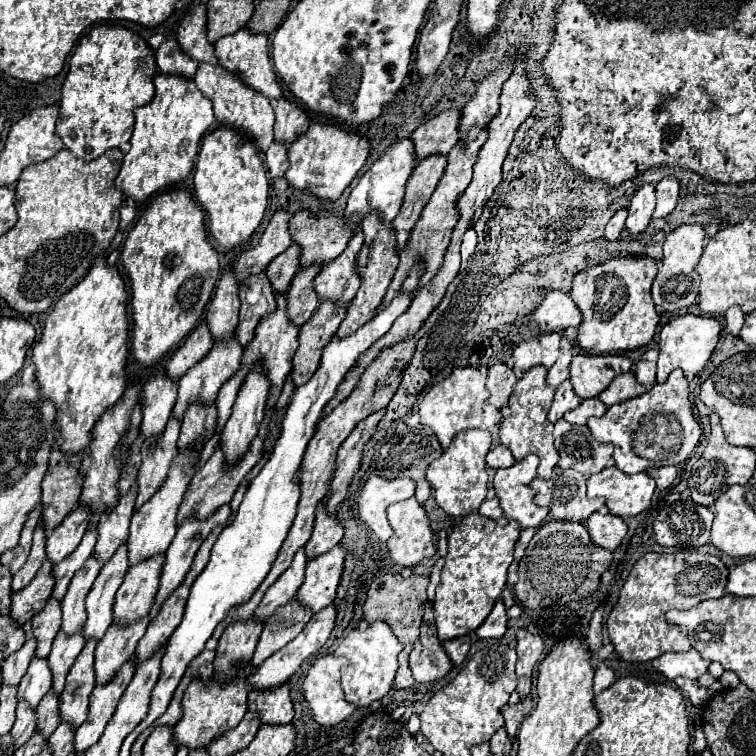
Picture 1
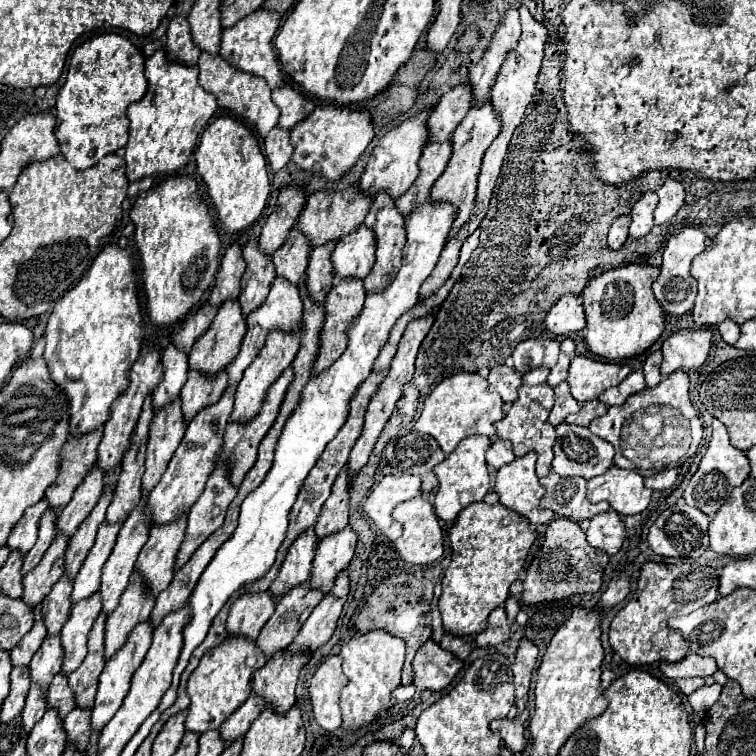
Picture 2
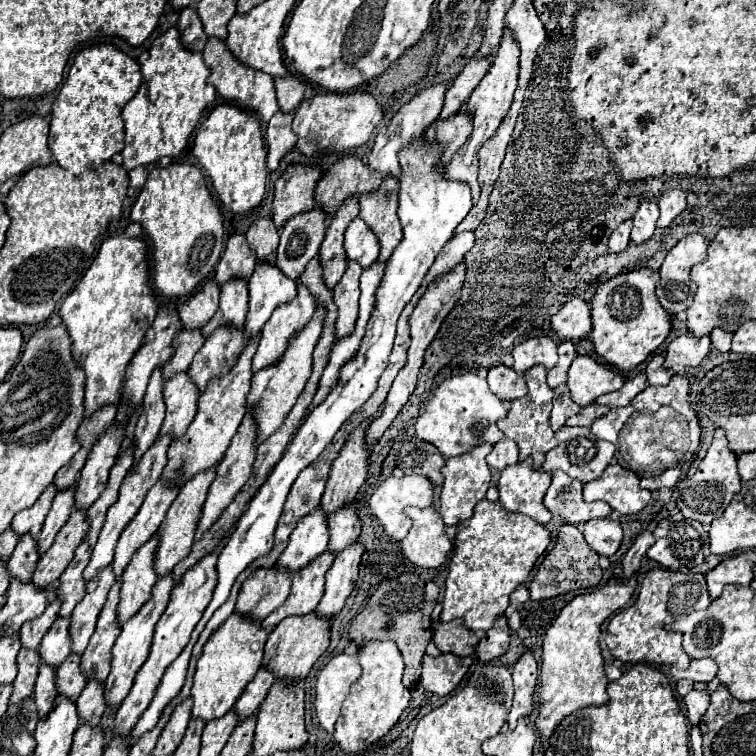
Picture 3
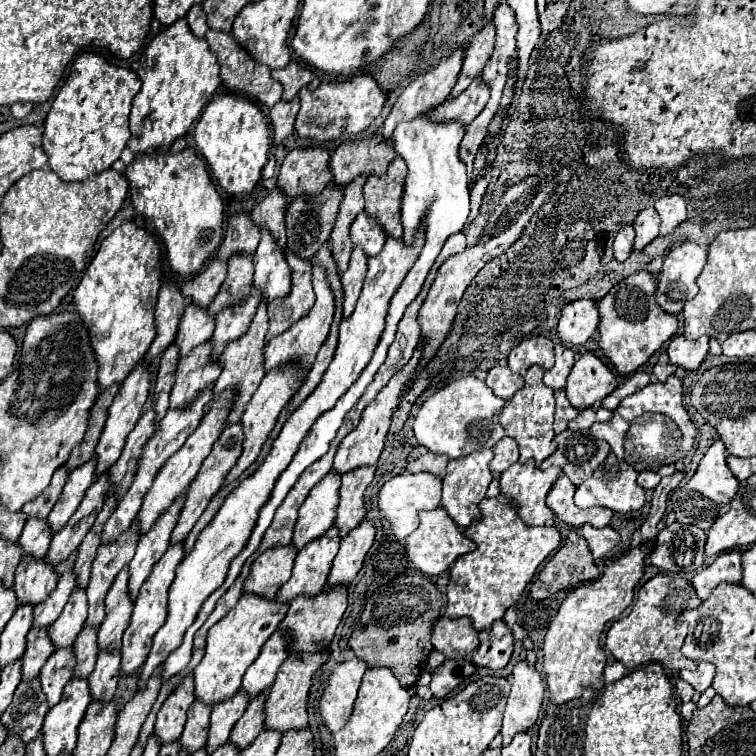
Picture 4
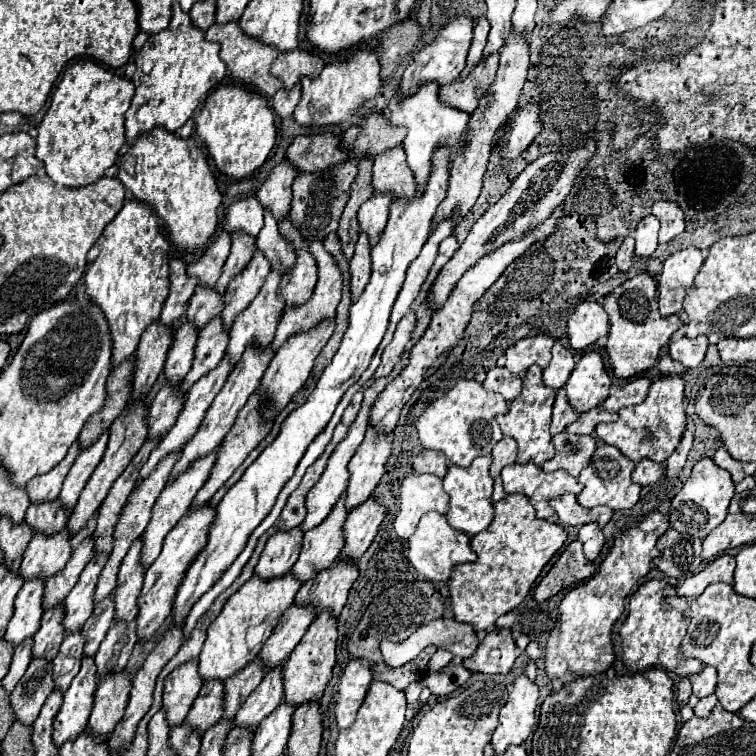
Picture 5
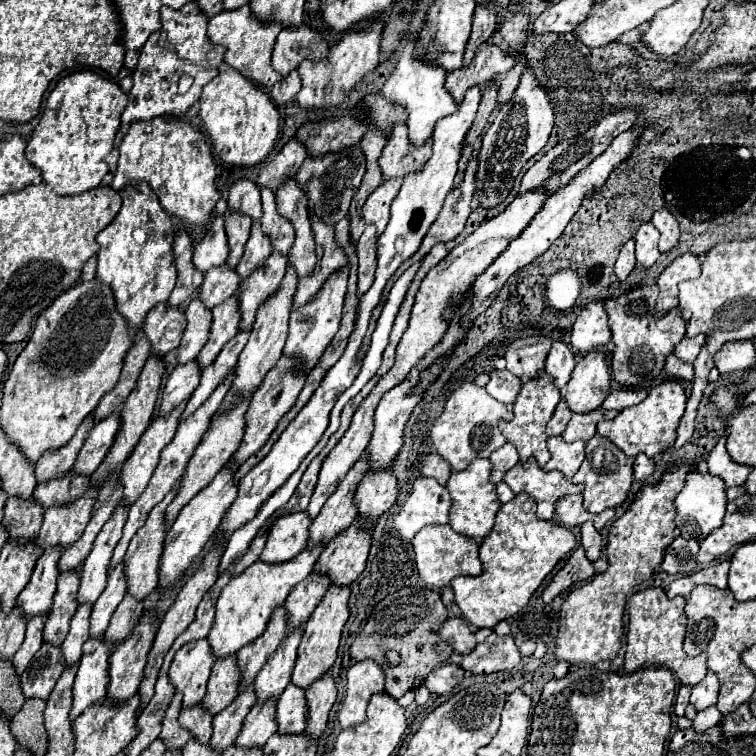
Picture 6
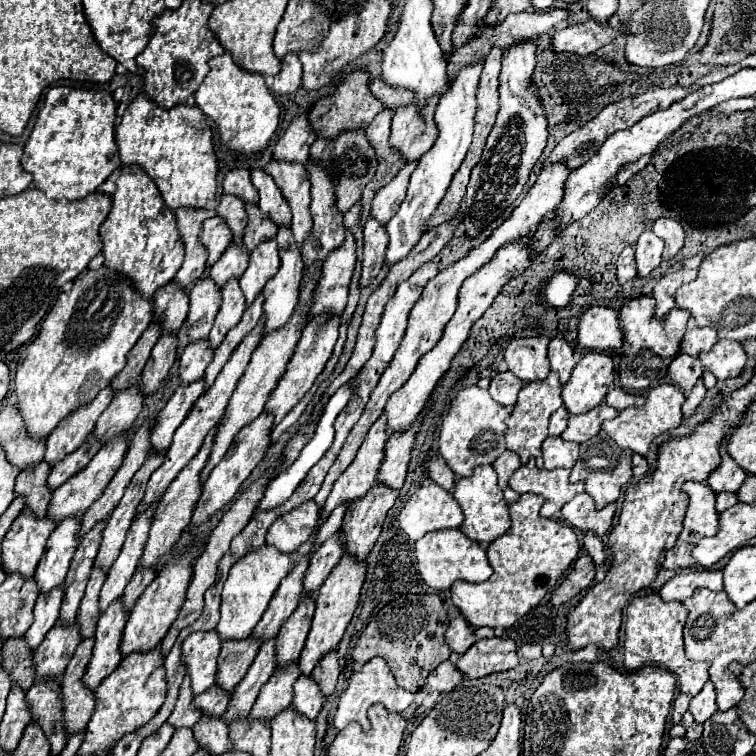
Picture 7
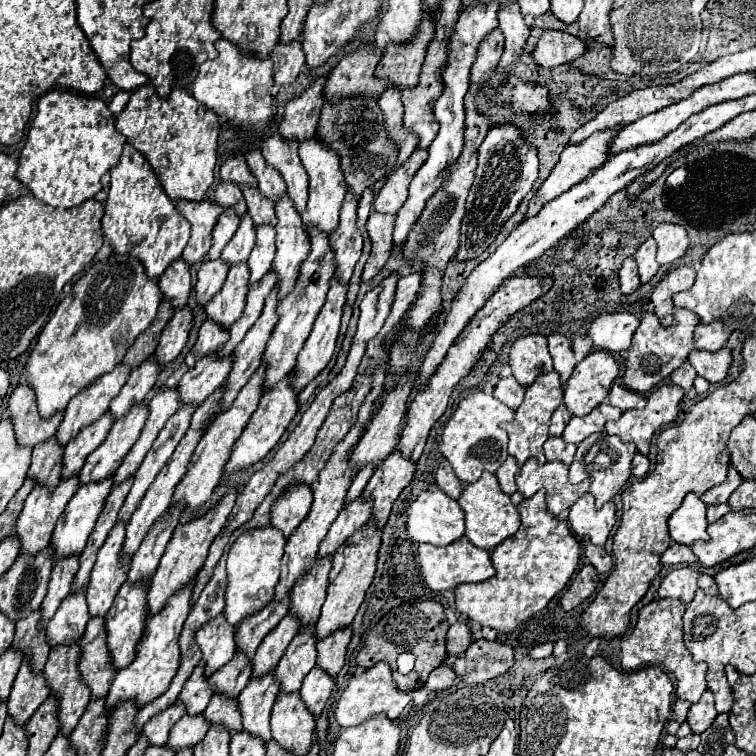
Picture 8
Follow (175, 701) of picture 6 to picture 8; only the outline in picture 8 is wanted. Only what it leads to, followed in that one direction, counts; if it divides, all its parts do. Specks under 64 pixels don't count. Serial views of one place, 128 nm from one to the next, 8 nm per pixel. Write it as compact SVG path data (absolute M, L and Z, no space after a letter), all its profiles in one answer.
M204 660L194 668L192 676L188 678L184 690L180 692L178 700L186 706L190 716L202 714L210 702L212 696L212 688L208 688L208 680L204 680Z

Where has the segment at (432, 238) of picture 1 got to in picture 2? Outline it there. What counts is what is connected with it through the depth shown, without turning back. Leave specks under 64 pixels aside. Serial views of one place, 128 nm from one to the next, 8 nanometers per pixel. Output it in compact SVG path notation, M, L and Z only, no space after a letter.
M484 102L484 104L474 104L468 110L468 116L458 124L456 132L452 134L452 158L444 170L444 174L434 182L432 186L432 200L446 200L450 204L458 206L458 216L454 220L454 226L450 230L450 236L456 234L462 224L468 220L472 208L474 208L474 200L476 200L476 178L480 172L480 164L482 164L482 156L486 152L486 148L494 142L494 138L500 134L500 118L496 116L492 102Z

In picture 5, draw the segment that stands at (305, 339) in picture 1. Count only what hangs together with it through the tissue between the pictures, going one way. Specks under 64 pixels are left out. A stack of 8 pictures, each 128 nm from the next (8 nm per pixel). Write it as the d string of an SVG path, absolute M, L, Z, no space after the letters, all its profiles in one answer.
M360 234L356 252L350 260L350 276L352 276L352 282L350 282L352 284L352 302L356 302L370 280L370 242L368 242L368 236L364 236L364 234Z

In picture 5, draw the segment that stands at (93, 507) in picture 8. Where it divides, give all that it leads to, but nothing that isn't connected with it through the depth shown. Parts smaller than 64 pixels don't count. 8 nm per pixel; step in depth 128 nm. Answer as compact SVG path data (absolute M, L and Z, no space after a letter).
M28 580L28 584L20 588L14 602L14 616L4 634L4 638L14 646L34 636L36 628L40 628L40 616L44 612L42 596L44 596L44 580Z

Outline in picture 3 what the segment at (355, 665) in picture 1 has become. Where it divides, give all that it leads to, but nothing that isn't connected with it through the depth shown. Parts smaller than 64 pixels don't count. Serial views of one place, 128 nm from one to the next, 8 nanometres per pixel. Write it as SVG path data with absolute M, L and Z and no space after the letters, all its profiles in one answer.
M370 642L358 650L358 660L362 666L360 680L350 688L342 704L342 714L336 722L334 738L346 754L358 754L366 746L372 746L398 722L402 712L410 702L410 690L402 684L402 654L394 642Z

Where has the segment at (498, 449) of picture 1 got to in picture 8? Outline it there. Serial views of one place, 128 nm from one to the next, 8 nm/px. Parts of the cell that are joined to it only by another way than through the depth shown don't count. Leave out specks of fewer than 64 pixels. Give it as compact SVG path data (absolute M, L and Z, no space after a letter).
M512 456L506 458L506 462L498 468L496 472L496 478L500 482L500 488L510 496L516 492L516 482L514 482L514 476L520 472L520 466L516 464L516 460Z

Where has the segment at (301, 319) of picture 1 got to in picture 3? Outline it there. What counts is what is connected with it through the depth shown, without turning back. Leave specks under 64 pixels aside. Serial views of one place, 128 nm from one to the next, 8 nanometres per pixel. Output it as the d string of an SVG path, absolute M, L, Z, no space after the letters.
M350 196L342 204L342 208L336 210L336 216L330 218L326 238L320 246L320 262L324 266L324 278L328 288L334 288L346 270L348 258L344 252L344 230L356 216L358 216L358 198Z

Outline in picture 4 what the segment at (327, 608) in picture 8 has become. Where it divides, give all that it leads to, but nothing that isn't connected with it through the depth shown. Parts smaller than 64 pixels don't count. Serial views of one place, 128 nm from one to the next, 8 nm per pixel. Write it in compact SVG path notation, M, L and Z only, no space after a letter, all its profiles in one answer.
M330 650L326 652L306 652L304 656L288 656L286 662L282 664L282 668L278 668L276 680L270 688L270 696L266 700L266 726L286 732L290 728L300 730L308 726L308 712L306 712L306 704L308 704L308 692L312 686L312 676L314 672L328 660Z

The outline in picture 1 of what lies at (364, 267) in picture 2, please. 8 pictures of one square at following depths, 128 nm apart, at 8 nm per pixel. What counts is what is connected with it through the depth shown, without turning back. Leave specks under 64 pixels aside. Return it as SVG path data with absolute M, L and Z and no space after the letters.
M362 232L354 234L348 242L346 250L332 260L332 264L326 264L326 268L320 270L320 274L314 278L314 288L318 292L320 300L336 300L336 302L350 302L360 286L360 272L356 266L358 252L364 244Z

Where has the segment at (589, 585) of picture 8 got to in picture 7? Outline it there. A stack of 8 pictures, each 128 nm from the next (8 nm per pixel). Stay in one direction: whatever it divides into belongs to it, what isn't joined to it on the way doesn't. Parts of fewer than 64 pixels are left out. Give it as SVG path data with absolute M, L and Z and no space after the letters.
M586 554L574 562L574 566L568 570L566 578L554 588L550 602L554 606L562 606L562 604L570 602L578 592L590 588L592 582L594 582L594 562Z

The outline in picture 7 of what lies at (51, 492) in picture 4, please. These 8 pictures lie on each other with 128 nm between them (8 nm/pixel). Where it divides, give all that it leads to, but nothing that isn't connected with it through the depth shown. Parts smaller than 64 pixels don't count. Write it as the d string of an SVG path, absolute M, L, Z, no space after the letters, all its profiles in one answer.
M108 386L92 402L76 408L76 412L72 412L72 416L68 416L68 420L64 420L64 424L60 424L60 428L56 428L52 436L48 436L44 460L56 464L64 456L80 448L80 444L84 444L86 436L96 426L98 416L108 408L112 398L114 398L114 390Z

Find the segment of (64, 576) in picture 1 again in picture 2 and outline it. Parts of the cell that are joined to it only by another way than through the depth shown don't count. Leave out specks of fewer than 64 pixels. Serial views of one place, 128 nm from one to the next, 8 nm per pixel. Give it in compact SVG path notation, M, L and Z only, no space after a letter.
M114 486L104 490L96 508L90 512L88 520L84 520L84 524L80 524L76 536L70 540L70 546L68 546L68 552L66 552L66 572L68 572L68 576L70 574L76 576L80 566L84 564L84 560L86 560L86 556L88 556L92 544L94 544L94 536L98 532L98 526L106 516L106 508L112 500L112 492L114 492Z

